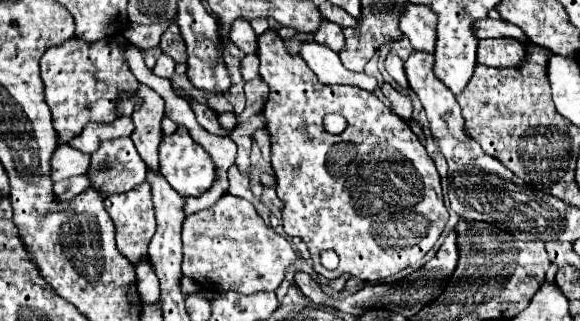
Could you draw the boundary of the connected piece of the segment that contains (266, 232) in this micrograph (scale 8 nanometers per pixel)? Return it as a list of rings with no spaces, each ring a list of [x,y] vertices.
[[[225,193],[211,209],[189,215],[183,223],[183,275],[213,293],[275,291],[287,271],[295,271],[297,259],[291,243],[265,225],[255,205],[231,193]]]

